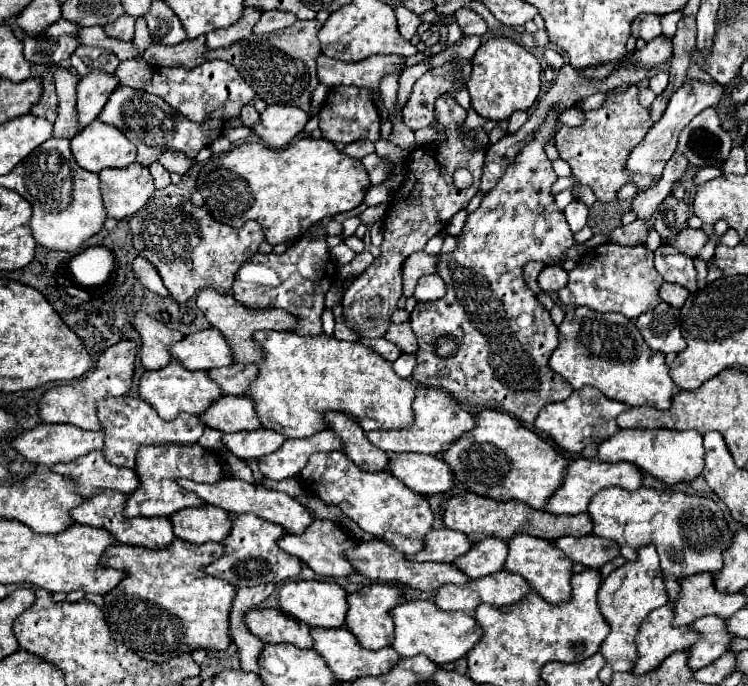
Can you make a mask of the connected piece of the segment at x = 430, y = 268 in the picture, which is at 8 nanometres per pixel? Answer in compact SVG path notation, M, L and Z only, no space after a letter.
M416 251L404 261L402 292L406 299L414 295L414 287L420 277L436 273L436 265L438 265L438 255L428 255L426 251Z

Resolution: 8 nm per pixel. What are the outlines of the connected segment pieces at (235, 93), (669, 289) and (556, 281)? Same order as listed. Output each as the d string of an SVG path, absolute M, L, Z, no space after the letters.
M206 61L198 67L184 69L184 67L154 67L152 79L148 85L142 87L142 91L162 97L166 103L170 103L180 115L184 115L190 121L202 123L206 119L220 119L230 121L240 115L240 109L254 99L252 87L242 79L238 69L228 61Z
M662 283L660 287L660 299L672 307L682 307L686 297L688 297L688 289L680 287L678 283Z
M548 265L538 275L538 285L542 291L560 291L568 283L568 273L558 265Z

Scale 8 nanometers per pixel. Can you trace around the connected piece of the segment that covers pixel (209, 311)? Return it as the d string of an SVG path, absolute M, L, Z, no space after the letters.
M202 289L196 303L198 303L198 309L204 313L204 317L208 319L208 323L224 335L228 347L232 349L234 363L250 365L250 363L260 363L262 361L262 349L252 339L254 331L258 331L258 329L292 331L296 327L296 317L282 311L282 309L262 309L262 311L248 309L248 307L242 307L232 295L222 295L222 293L214 291L214 289Z

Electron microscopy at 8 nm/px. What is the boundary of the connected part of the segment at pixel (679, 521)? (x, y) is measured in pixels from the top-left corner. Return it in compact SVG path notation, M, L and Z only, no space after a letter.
M606 487L592 497L586 511L592 519L592 533L596 537L606 537L618 543L620 555L626 561L636 559L636 549L648 543L658 547L662 575L666 579L666 591L670 601L680 593L678 579L694 573L716 573L722 569L722 551L730 545L732 533L726 525L724 513L708 497L686 495L678 491L658 493L654 489L640 487L636 491L624 491L620 487Z

